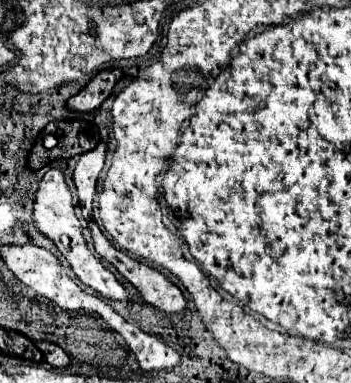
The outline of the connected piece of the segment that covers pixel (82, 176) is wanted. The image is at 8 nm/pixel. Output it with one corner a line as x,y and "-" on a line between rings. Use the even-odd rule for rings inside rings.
101,143
93,151
83,153
79,157
75,169
73,169
73,183
77,187
77,197
79,197
81,207
85,207
83,217
89,217
91,225
93,225
91,205
93,205
93,195
95,195
95,183
97,183
97,177
99,177
101,169
103,169
105,153
107,153
107,145

